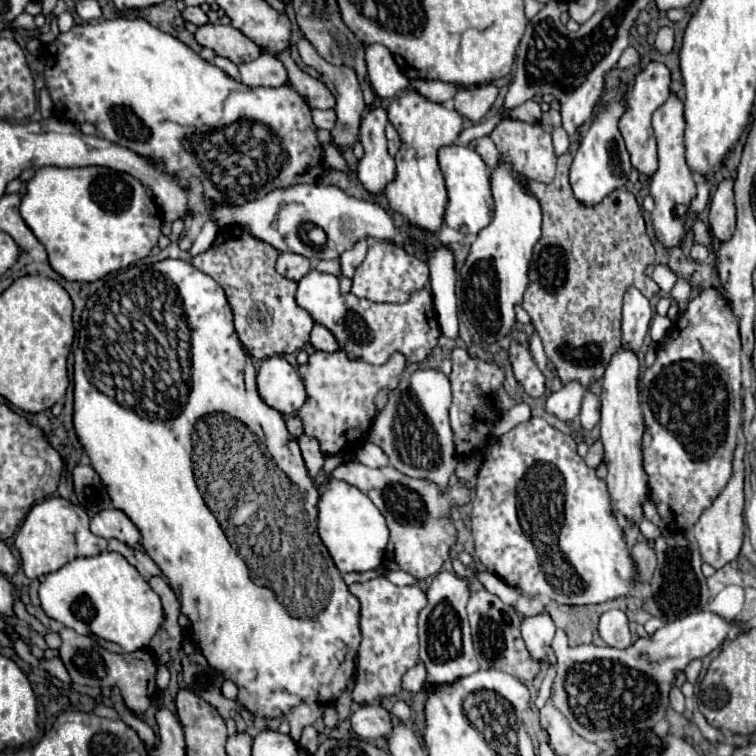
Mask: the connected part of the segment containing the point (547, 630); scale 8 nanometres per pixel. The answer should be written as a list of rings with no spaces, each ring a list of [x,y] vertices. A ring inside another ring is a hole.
[[[546,612],[522,620],[522,638],[526,642],[526,648],[528,648],[530,656],[536,662],[546,660],[550,642],[554,638],[554,632],[556,632],[556,626]]]

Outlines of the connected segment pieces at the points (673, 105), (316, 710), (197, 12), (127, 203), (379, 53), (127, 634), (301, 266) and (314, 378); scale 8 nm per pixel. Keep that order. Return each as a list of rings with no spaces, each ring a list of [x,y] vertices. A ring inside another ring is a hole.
[[[670,94],[664,106],[660,106],[652,116],[652,128],[658,140],[658,170],[650,180],[650,196],[654,198],[654,210],[652,210],[652,224],[654,234],[662,248],[676,248],[682,246],[686,240],[686,218],[678,216],[676,206],[678,204],[690,204],[696,198],[696,182],[694,176],[686,164],[684,158],[684,104],[676,94]]]
[[[300,704],[300,706],[294,706],[288,714],[284,714],[284,718],[290,724],[290,738],[298,742],[302,728],[308,724],[314,724],[318,716],[322,716],[322,712],[324,712],[322,704]]]
[[[192,6],[184,10],[182,18],[184,18],[184,20],[194,22],[196,26],[204,26],[204,24],[208,24],[208,16],[206,16],[206,14],[204,14],[200,8],[192,8]]]
[[[42,166],[26,184],[26,194],[20,202],[20,216],[30,226],[34,236],[44,244],[50,266],[66,280],[94,282],[110,272],[126,270],[130,264],[146,258],[158,244],[160,212],[148,196],[142,182],[124,172],[114,172],[104,166],[82,168],[58,168]]]
[[[382,44],[366,46],[368,78],[380,98],[394,98],[408,86],[408,78],[398,70],[390,50]]]
[[[102,552],[98,556],[76,558],[68,562],[58,572],[44,576],[38,596],[48,618],[62,622],[78,634],[92,634],[110,642],[106,648],[118,654],[146,648],[152,636],[164,624],[164,612],[158,594],[118,552]]]
[[[282,252],[278,262],[276,262],[276,270],[286,276],[288,280],[302,280],[308,272],[310,272],[310,260],[300,256],[300,254],[288,254],[288,252]]]
[[[344,350],[326,354],[314,352],[308,358],[308,364],[300,366],[300,376],[306,386],[306,402],[300,408],[298,416],[304,424],[304,434],[320,442],[324,456],[334,456],[346,446],[358,446],[364,442],[364,434],[372,428],[376,416],[374,396],[382,388],[396,388],[404,378],[406,360],[402,354],[394,354],[384,366],[370,366],[366,362],[352,362],[346,358]],[[350,436],[350,438],[346,438]]]

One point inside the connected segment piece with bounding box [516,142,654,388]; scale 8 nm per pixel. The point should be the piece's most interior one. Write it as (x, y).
(588, 255)

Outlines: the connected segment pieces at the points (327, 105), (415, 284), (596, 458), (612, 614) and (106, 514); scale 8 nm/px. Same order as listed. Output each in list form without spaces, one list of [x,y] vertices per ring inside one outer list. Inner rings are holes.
[[[282,50],[276,54],[276,58],[284,64],[284,68],[288,70],[288,78],[290,78],[290,86],[308,100],[308,104],[312,108],[318,108],[318,110],[330,110],[336,106],[336,98],[334,94],[316,78],[304,74],[296,62],[292,60],[290,52],[288,50]]]
[[[372,242],[368,246],[368,254],[364,262],[356,268],[352,276],[350,292],[358,298],[366,298],[372,302],[404,302],[410,292],[422,290],[428,282],[428,266],[420,262],[416,256],[404,252],[404,248],[394,246],[390,242]]]
[[[596,440],[596,442],[588,448],[588,454],[584,456],[584,460],[586,460],[586,464],[588,464],[590,468],[596,468],[596,466],[602,462],[602,458],[604,458],[602,442],[600,442],[600,440]]]
[[[608,610],[600,616],[598,626],[600,638],[614,648],[628,648],[632,644],[632,636],[628,630],[628,618],[622,610]]]
[[[116,508],[102,510],[90,520],[90,530],[100,538],[116,538],[128,546],[136,546],[140,542],[140,530],[132,524],[132,520]]]

